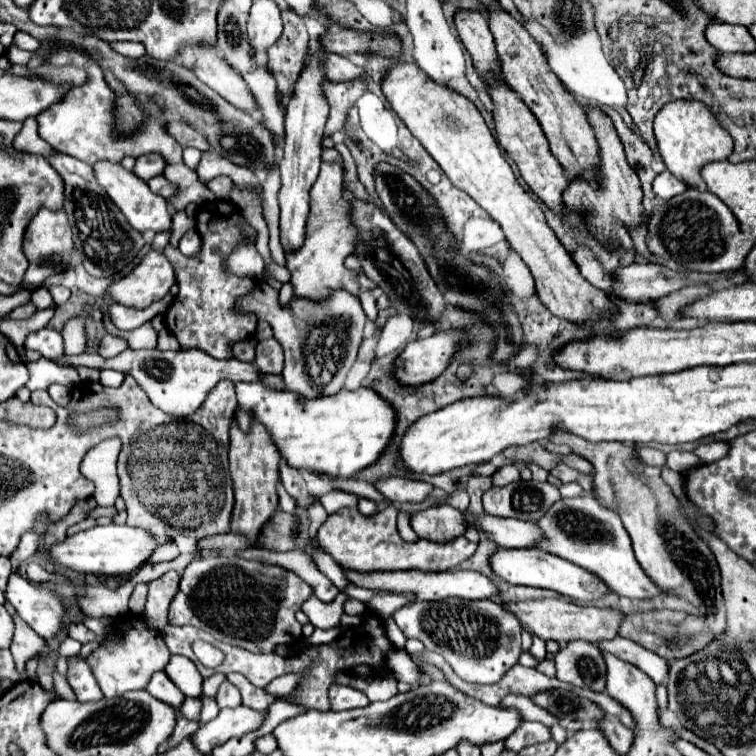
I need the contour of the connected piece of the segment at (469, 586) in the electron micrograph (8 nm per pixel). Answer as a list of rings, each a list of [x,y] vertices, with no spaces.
[[[344,569],[346,579],[352,585],[364,587],[364,589],[372,589],[372,591],[390,591],[390,593],[412,593],[422,601],[442,601],[448,597],[458,597],[464,601],[472,601],[472,599],[490,599],[494,595],[498,595],[496,585],[482,573],[478,571],[444,571],[444,573],[428,573],[428,571],[372,571],[372,573],[360,573],[360,571],[350,571]]]

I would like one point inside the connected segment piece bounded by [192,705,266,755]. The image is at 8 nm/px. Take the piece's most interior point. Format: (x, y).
(230, 723)

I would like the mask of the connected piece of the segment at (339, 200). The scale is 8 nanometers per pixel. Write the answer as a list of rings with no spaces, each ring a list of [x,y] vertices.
[[[322,163],[320,175],[310,191],[310,215],[306,223],[306,241],[300,249],[286,253],[286,269],[290,271],[290,285],[294,287],[294,297],[324,301],[336,289],[346,289],[352,295],[360,295],[360,285],[354,281],[354,271],[344,267],[344,259],[354,251],[356,227],[350,221],[350,205],[342,197],[342,167],[336,163]]]

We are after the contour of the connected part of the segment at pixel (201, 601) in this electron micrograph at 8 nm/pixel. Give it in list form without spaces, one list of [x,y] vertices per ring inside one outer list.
[[[238,555],[198,557],[182,575],[168,619],[172,625],[200,627],[218,641],[250,649],[252,653],[272,653],[276,645],[290,645],[302,637],[302,625],[296,621],[294,613],[310,597],[312,587],[280,565],[266,565],[260,561],[248,563]]]

